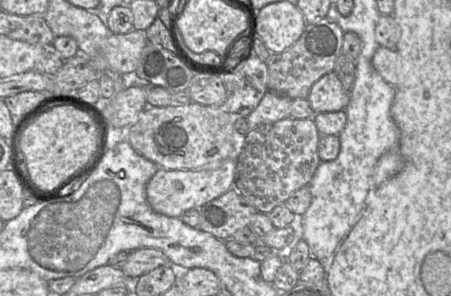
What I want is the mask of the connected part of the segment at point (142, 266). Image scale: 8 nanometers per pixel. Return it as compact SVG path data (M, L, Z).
M140 248L132 251L127 260L116 267L121 268L130 280L136 280L141 275L159 267L172 267L172 262L159 249Z

